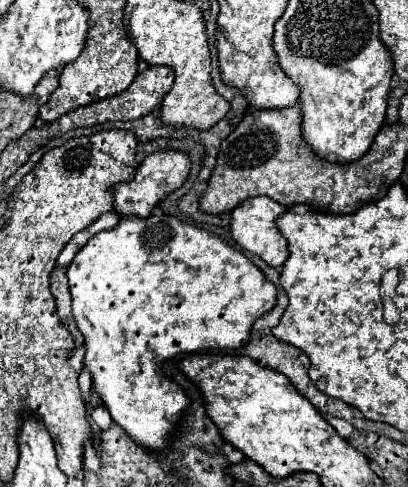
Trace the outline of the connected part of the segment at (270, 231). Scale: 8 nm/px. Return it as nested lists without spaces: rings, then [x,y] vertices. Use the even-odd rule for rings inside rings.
[[[252,197],[242,201],[234,211],[232,211],[232,237],[236,239],[236,243],[246,249],[252,251],[254,255],[262,257],[268,265],[272,267],[282,267],[284,261],[288,259],[290,251],[288,251],[288,241],[282,237],[282,233],[276,227],[276,219],[286,211],[284,205],[276,203],[270,197]]]

